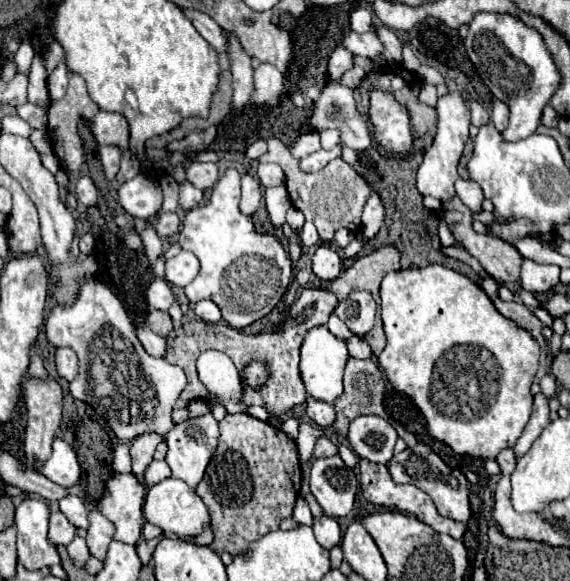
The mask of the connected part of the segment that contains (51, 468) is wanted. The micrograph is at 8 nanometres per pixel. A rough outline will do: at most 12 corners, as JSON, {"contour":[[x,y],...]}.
{"contour":[[61,436],[47,460],[33,460],[39,474],[61,486],[81,478],[77,456]]}

